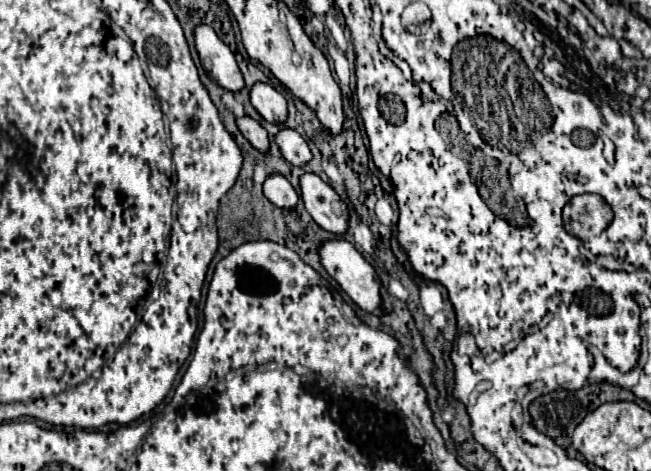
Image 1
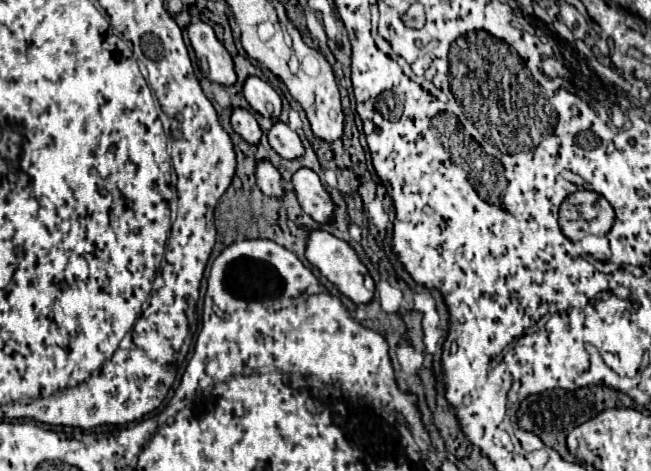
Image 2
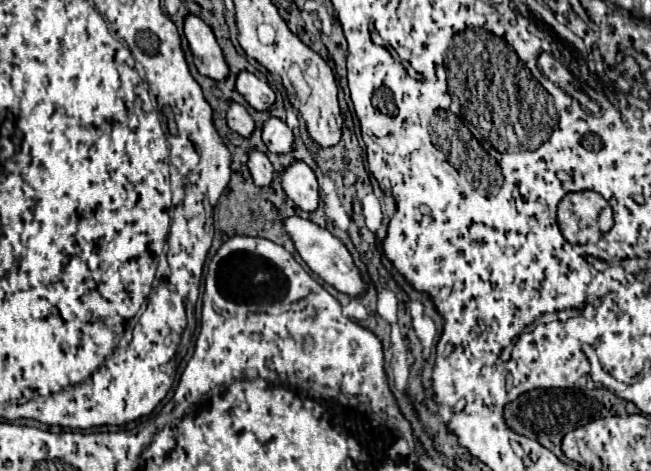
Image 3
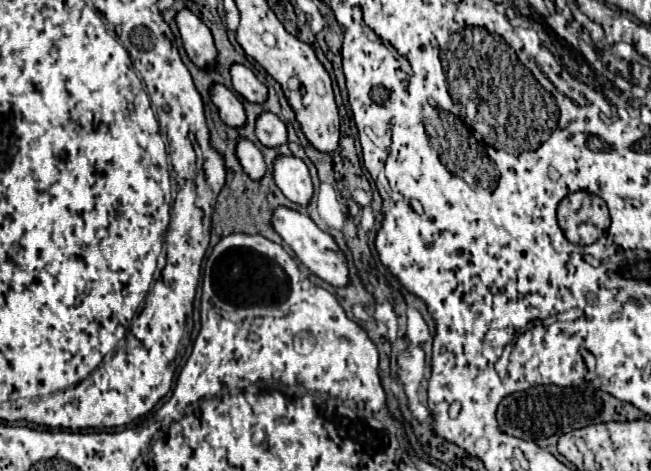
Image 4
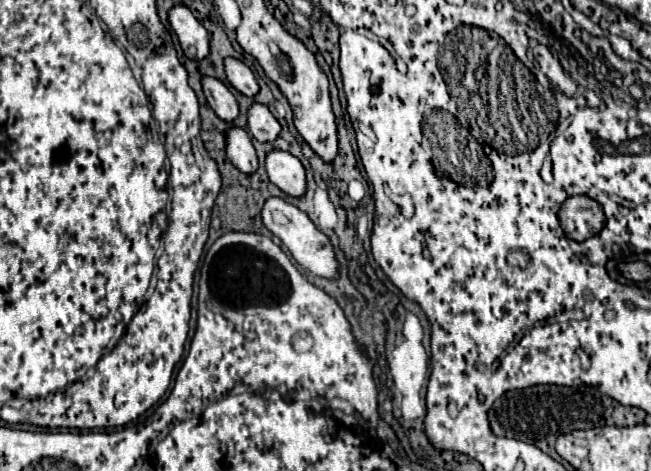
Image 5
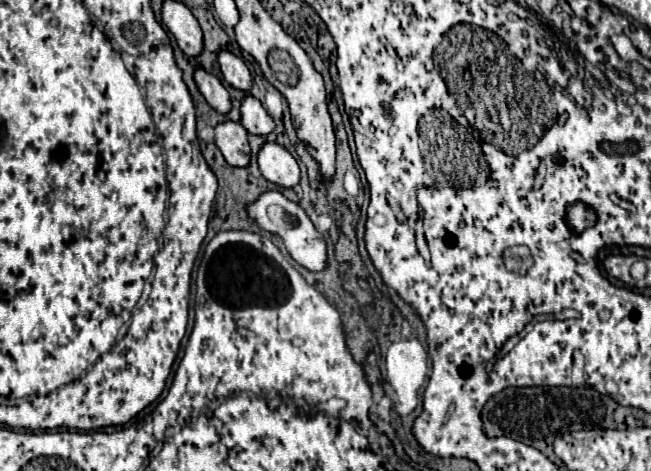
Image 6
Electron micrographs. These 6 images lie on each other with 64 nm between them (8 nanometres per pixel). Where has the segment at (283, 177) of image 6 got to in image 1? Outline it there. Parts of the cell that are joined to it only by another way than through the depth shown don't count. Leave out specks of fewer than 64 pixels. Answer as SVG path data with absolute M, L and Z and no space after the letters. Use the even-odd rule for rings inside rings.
M304 174L300 178L300 196L318 226L336 236L348 232L348 204L328 182L316 174Z

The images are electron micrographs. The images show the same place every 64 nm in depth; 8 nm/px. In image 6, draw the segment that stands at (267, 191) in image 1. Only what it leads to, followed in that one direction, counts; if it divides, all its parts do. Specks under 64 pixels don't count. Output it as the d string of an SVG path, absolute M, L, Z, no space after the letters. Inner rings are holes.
M232 120L218 124L216 126L216 144L222 150L222 154L230 166L246 168L250 164L248 132L244 126L240 126Z

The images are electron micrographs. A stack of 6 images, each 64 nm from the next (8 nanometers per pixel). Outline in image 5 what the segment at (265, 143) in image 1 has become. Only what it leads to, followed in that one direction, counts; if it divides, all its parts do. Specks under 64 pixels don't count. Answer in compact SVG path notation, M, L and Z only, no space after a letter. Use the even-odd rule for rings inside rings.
M202 78L202 86L204 86L204 94L206 94L210 108L218 114L218 118L226 122L234 122L240 116L238 102L224 82L216 78Z

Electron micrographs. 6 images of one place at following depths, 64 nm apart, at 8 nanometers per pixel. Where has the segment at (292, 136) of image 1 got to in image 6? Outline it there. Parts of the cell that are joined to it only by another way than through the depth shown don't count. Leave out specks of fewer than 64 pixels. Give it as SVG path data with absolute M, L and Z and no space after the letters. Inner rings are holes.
M246 96L242 102L242 126L254 136L268 136L276 128L272 116L264 110L262 102L252 96Z

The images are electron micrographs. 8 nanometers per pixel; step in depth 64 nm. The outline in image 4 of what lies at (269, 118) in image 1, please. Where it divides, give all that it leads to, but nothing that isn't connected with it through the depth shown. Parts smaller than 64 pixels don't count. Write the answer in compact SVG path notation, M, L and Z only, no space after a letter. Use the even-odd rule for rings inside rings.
M234 64L230 74L232 74L232 84L234 84L236 92L240 96L244 96L248 102L264 104L268 100L268 88L254 76L252 70L248 70L246 66Z

